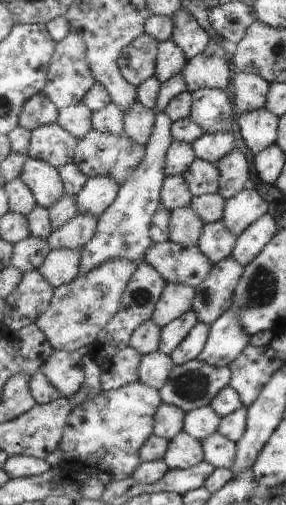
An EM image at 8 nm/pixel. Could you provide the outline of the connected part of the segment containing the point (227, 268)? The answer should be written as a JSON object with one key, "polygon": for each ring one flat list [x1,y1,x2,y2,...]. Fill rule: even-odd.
{"polygon":[[234,256,215,264,215,268,197,288,195,309,201,321,211,326,233,306,236,289,245,266]]}

